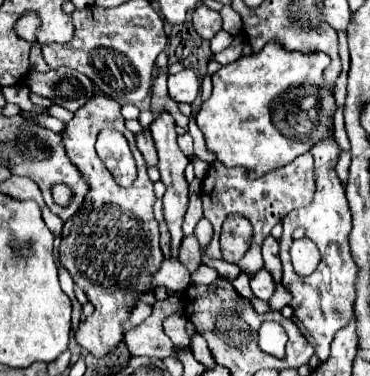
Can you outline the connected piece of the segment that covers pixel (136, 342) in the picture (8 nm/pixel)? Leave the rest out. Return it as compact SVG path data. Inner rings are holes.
M176 295L168 297L166 301L158 301L152 309L152 315L144 323L140 323L138 327L134 327L132 331L124 335L124 341L130 353L146 355L146 357L160 357L160 359L166 359L166 357L178 359L178 351L174 343L170 341L170 337L166 337L162 329L164 317L176 313L178 309L182 309L182 301Z

